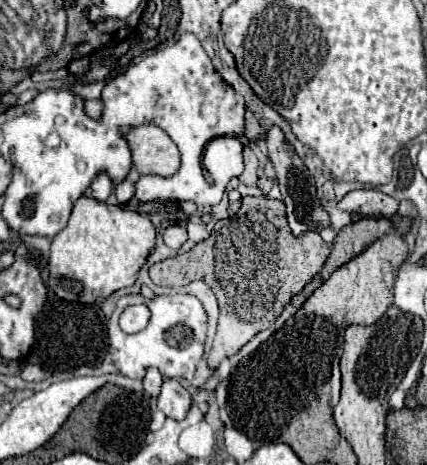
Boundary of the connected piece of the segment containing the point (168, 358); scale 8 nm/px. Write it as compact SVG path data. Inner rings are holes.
M121 295L113 315L107 321L109 327L109 351L115 367L131 379L143 379L149 367L157 367L167 379L187 379L191 381L195 375L195 367L203 357L203 341L207 333L207 313L201 301L193 295L171 295L171 297L155 297L147 299L139 295ZM129 303L145 303L151 309L149 325L135 335L127 335L119 329L121 309Z

